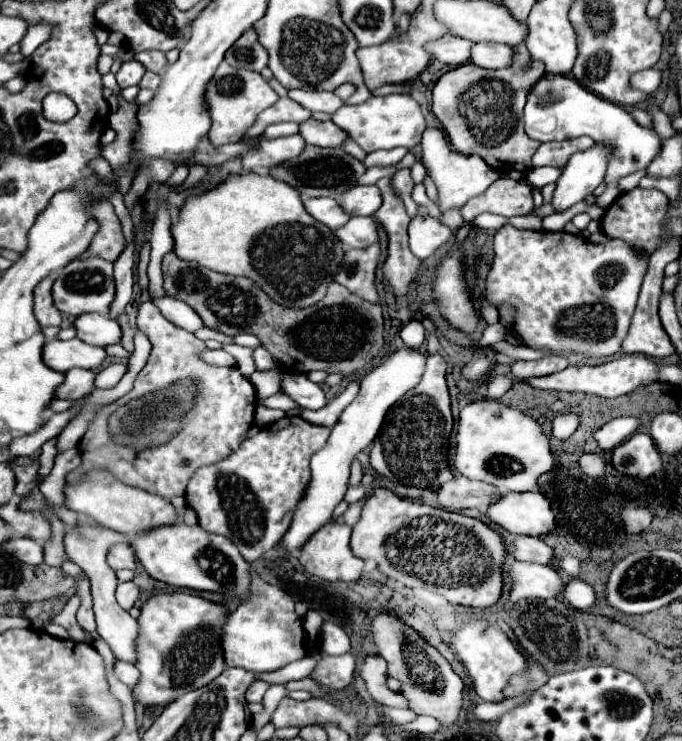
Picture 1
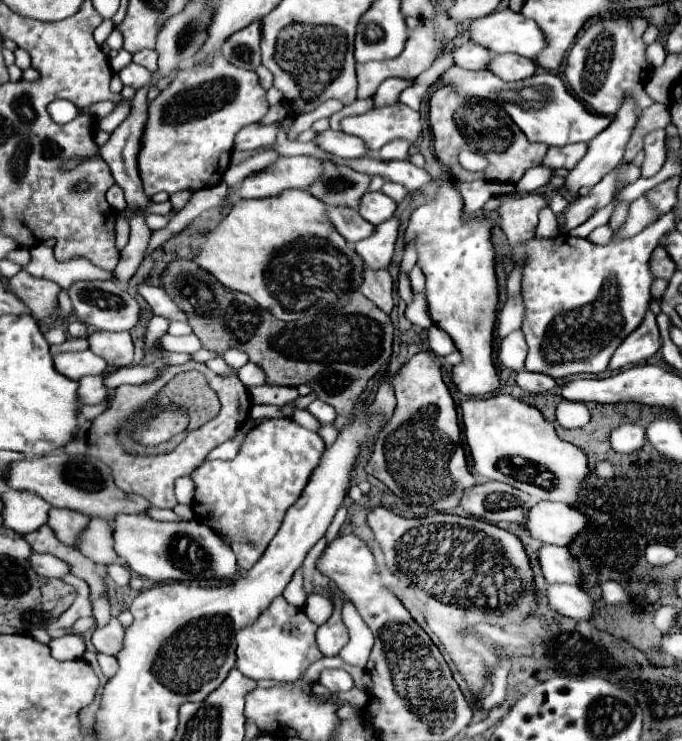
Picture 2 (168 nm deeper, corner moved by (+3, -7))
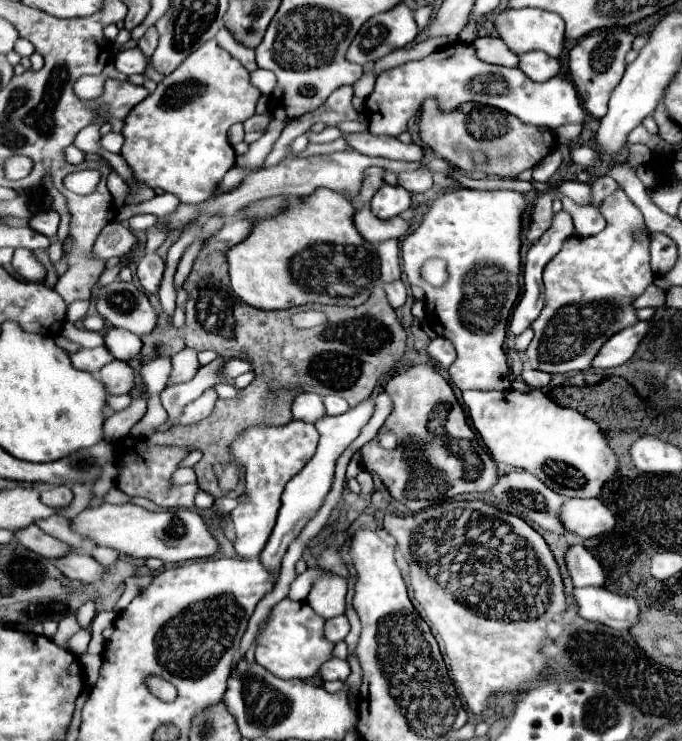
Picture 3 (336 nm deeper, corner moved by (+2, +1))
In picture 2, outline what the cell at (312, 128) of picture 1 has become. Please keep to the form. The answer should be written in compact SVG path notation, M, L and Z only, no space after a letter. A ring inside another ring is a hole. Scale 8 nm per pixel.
M334 130L320 132L316 136L316 144L328 154L338 156L338 158L348 158L348 160L350 158L362 158L368 152L360 138L344 134L344 132L334 132Z

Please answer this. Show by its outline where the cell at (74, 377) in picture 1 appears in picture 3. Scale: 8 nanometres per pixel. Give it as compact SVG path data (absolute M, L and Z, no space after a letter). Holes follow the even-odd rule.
M113 360L99 370L99 380L105 384L109 394L129 394L135 386L135 372L129 362Z

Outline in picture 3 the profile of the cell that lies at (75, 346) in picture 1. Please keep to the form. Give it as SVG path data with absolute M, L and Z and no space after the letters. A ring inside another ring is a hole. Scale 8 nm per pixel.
M105 346L99 348L81 348L79 352L71 354L71 362L75 368L81 368L85 372L99 372L105 364L109 364L113 360L111 352Z

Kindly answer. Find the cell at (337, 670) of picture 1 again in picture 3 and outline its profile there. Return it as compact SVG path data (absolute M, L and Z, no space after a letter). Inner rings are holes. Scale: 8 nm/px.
M331 658L321 666L321 676L323 680L341 680L345 682L347 676L351 674L349 662L347 660L339 660L339 658Z

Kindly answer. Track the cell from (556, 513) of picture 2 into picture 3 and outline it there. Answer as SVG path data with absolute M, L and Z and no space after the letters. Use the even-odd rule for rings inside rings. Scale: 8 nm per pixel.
M569 498L563 504L561 520L563 520L565 528L569 528L573 534L577 534L585 540L611 532L617 524L609 506L595 498L589 498L589 500Z

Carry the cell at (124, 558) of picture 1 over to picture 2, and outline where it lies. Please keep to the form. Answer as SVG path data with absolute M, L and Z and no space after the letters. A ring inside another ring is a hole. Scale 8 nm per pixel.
M92 518L88 528L80 534L78 546L76 546L86 558L90 558L96 564L116 564L118 556L114 552L114 538L112 538L112 526L108 526L106 520Z

